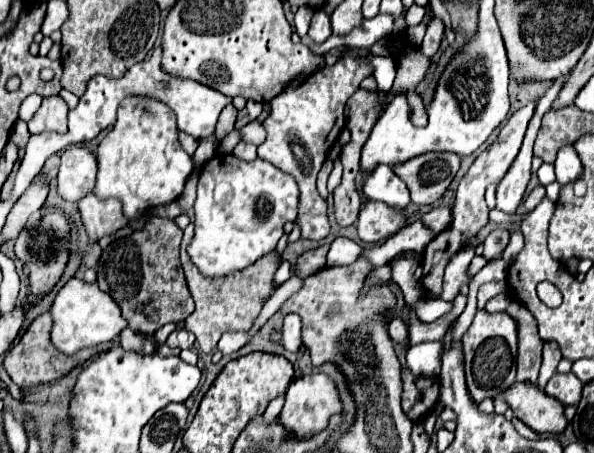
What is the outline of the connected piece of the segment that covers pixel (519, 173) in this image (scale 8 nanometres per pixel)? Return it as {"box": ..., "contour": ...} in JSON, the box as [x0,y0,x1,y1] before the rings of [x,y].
{"box":[496,79,566,213],"contour":[[[556,79],[556,83],[546,91],[546,95],[536,103],[536,111],[534,111],[534,117],[532,117],[532,121],[530,121],[530,125],[526,129],[522,149],[520,149],[516,161],[512,163],[512,169],[508,169],[506,177],[498,185],[498,191],[496,191],[496,207],[500,211],[504,211],[504,213],[516,213],[516,209],[522,203],[526,185],[530,181],[532,145],[536,141],[536,135],[538,135],[538,129],[540,129],[540,121],[542,121],[544,113],[550,109],[552,101],[556,99],[556,93],[560,91],[560,85],[564,81],[566,79]]]}

